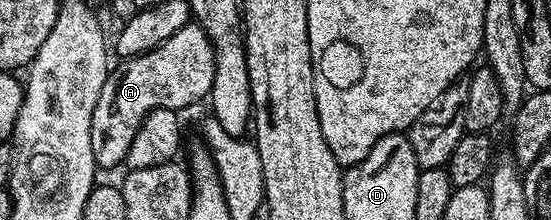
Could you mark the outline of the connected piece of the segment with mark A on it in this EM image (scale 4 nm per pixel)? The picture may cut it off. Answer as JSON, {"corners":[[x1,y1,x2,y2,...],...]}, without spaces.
{"corners":[[197,21,184,25,184,29,176,29,168,41,156,45,148,53,134,55,130,59,122,59,111,70,104,81,104,89,100,89,100,97,96,100,96,109,92,109,92,157,99,168,122,167,128,157,128,149,132,146,132,137,136,137,136,129,140,129,140,121,152,113,160,105,175,109,190,107,207,98,212,89,212,77,216,73,214,64,214,47,206,36,206,31]]}

